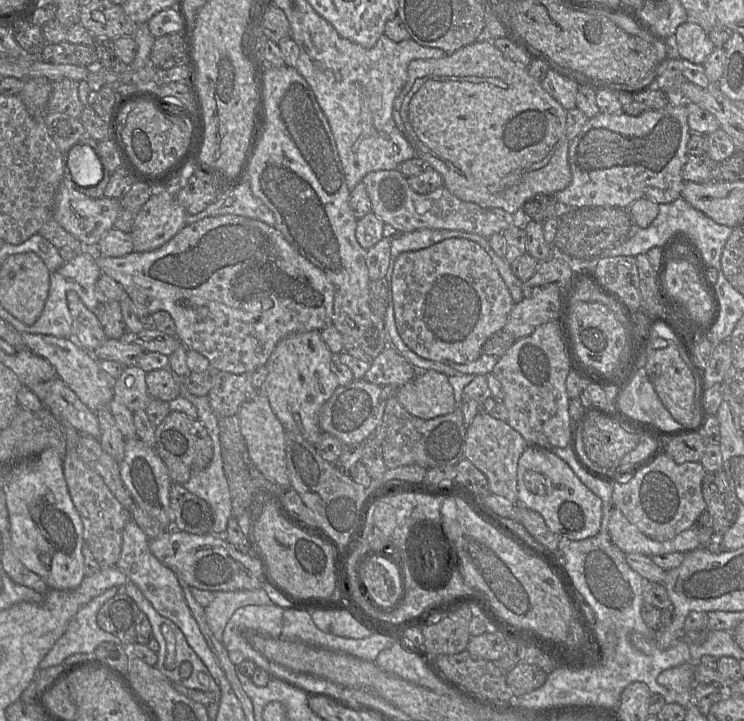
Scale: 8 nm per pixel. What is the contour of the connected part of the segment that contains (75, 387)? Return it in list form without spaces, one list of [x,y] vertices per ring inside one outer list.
[[[22,332],[24,344],[35,354],[46,359],[56,370],[57,376],[74,391],[78,398],[92,411],[109,406],[114,398],[114,383],[100,367],[91,352],[83,349],[73,338]]]

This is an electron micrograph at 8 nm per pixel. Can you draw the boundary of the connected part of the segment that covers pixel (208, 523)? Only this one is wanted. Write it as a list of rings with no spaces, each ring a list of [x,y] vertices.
[[[172,482],[170,507],[174,512],[173,528],[192,534],[207,534],[212,531],[213,513],[209,504],[188,491],[182,484]]]

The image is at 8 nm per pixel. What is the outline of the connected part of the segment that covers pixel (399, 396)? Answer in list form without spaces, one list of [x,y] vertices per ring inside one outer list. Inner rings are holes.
[[[435,370],[418,371],[410,382],[397,389],[395,397],[408,413],[421,419],[433,419],[457,408],[448,376]]]

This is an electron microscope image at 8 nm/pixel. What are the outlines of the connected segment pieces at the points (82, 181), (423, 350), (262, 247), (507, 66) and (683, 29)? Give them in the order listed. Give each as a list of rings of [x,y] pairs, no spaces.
[[[74,145],[66,154],[66,162],[71,178],[78,187],[95,186],[103,178],[102,163],[89,145]]]
[[[449,238],[425,249],[402,252],[392,274],[392,298],[397,331],[406,346],[421,358],[457,364],[480,357],[483,344],[492,334],[503,330],[515,304],[487,252],[463,238]]]
[[[226,214],[206,217],[194,223],[186,224],[172,239],[156,250],[131,252],[122,257],[106,257],[97,254],[95,261],[102,273],[110,276],[123,287],[142,313],[153,314],[161,310],[168,312],[176,326],[176,337],[186,348],[205,356],[209,360],[213,372],[223,371],[233,374],[253,372],[256,368],[266,364],[281,339],[295,333],[320,331],[332,323],[335,287],[327,279],[324,272],[299,254],[274,226],[245,216]]]
[[[492,41],[474,42],[438,59],[413,60],[408,65],[407,75],[406,83],[393,103],[393,120],[415,151],[415,157],[426,161],[433,170],[437,171],[443,179],[443,187],[455,197],[475,203],[482,208],[502,209],[518,216],[524,205],[534,196],[554,196],[570,184],[572,175],[568,162],[570,141],[566,136],[567,110],[543,89],[541,82],[529,75],[527,68],[517,65],[506,57]]]
[[[686,21],[682,23],[673,35],[678,58],[694,64],[703,64],[716,48],[708,37],[708,33],[695,22]]]

